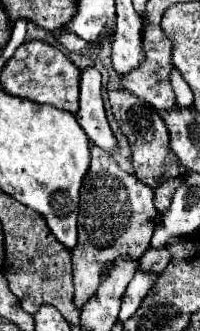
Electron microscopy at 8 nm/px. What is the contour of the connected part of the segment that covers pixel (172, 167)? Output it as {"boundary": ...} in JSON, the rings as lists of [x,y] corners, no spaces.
{"boundary":[[[112,89],[108,91],[108,99],[114,111],[114,119],[118,121],[122,133],[128,137],[130,147],[132,147],[132,165],[134,165],[134,175],[150,185],[156,187],[158,183],[162,183],[168,177],[180,175],[180,167],[178,167],[178,159],[174,157],[174,151],[170,149],[170,135],[166,129],[164,119],[158,115],[158,111],[140,101],[134,93],[126,91],[126,89]]]}

